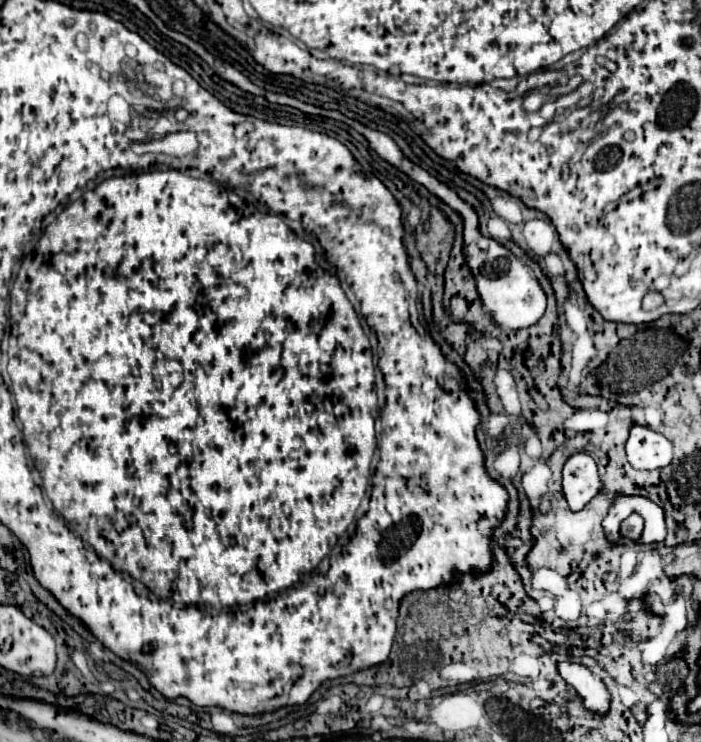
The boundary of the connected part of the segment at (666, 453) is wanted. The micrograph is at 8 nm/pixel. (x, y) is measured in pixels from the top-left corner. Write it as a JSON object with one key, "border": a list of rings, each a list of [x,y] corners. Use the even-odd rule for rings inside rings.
{"border":[[[634,426],[626,442],[626,456],[638,470],[662,468],[672,460],[672,444],[662,434],[646,426]]]}

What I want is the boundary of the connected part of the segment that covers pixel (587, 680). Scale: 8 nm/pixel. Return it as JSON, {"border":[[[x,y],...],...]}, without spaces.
{"border":[[[562,662],[558,670],[560,676],[578,692],[588,710],[598,714],[608,712],[608,690],[600,678],[596,678],[582,664],[572,664],[572,662]]]}

